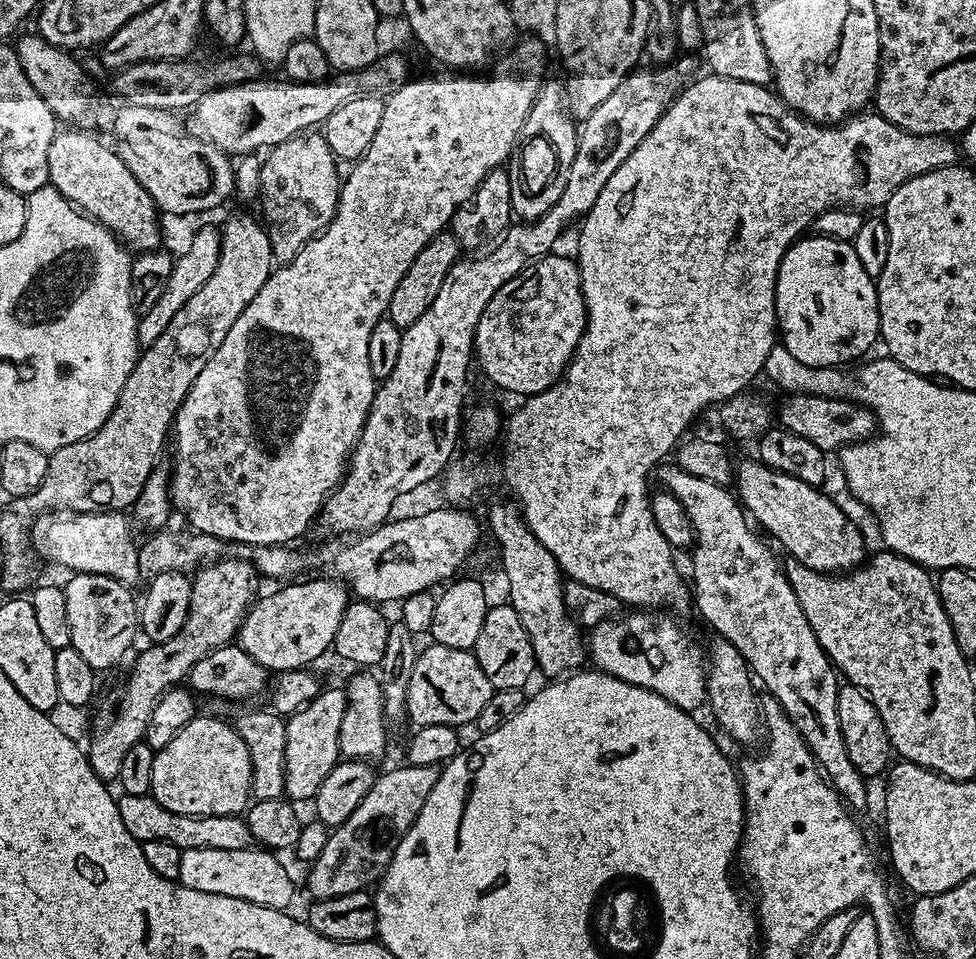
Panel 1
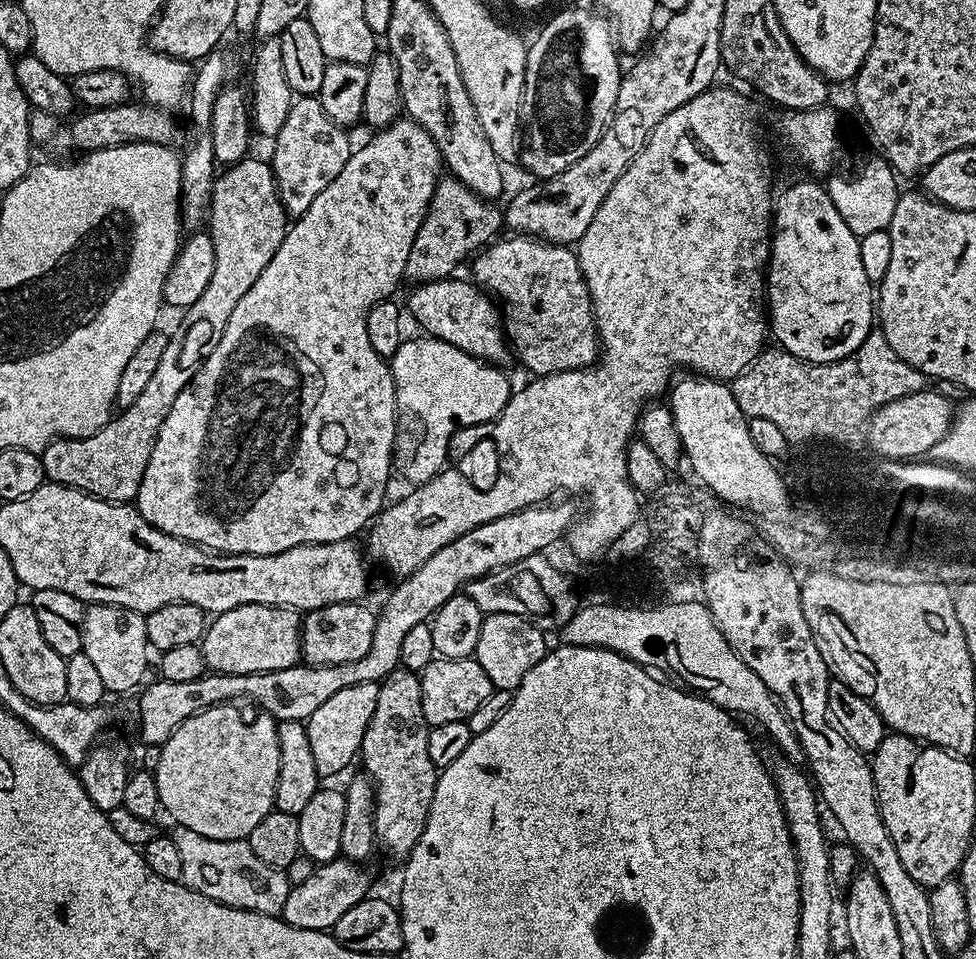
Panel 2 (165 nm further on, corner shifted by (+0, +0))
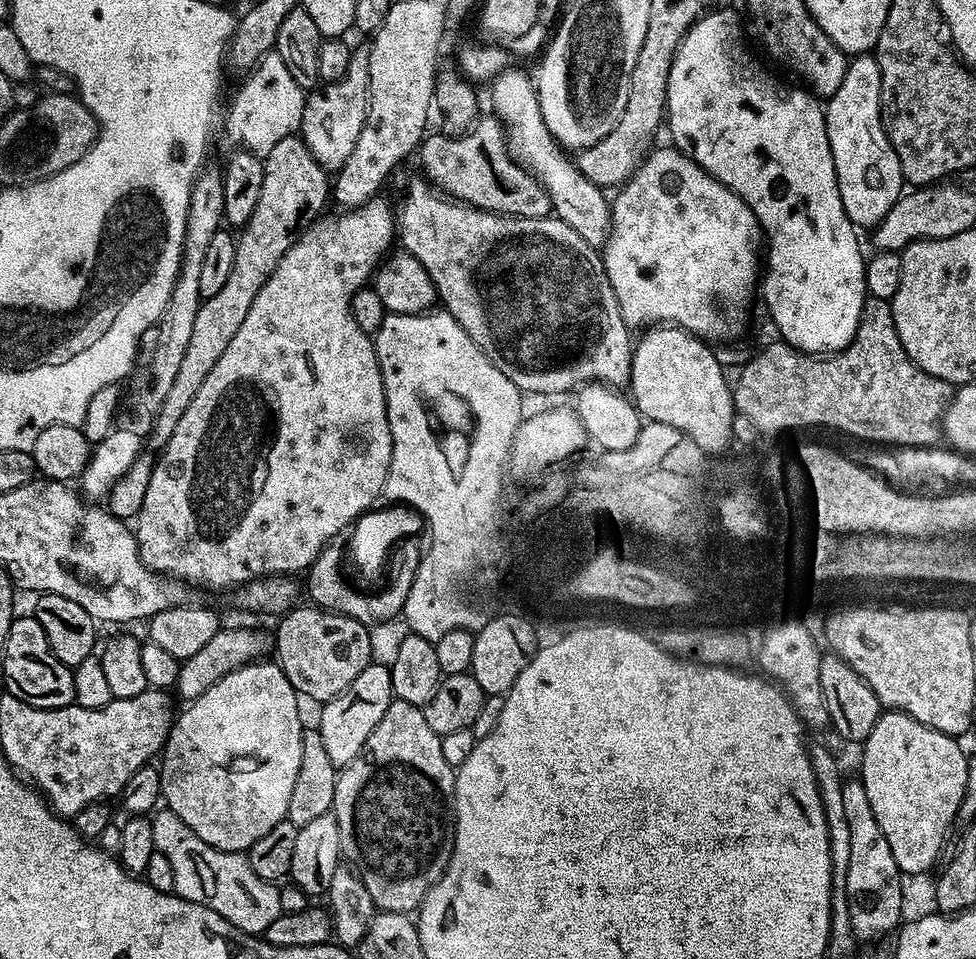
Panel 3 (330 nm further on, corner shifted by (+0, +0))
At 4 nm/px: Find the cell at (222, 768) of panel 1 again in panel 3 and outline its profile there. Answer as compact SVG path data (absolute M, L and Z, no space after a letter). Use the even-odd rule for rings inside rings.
M264 663L243 664L238 670L226 674L226 678L214 682L214 686L210 686L210 690L206 690L206 694L191 701L185 707L188 709L181 716L179 713L175 717L172 731L168 733L168 740L162 749L164 764L159 765L159 770L163 803L174 814L178 814L178 818L182 818L182 822L186 822L186 826L190 826L190 830L194 830L194 834L198 834L198 838L202 838L202 842L223 852L247 853L251 845L258 842L258 838L262 838L264 834L273 830L274 826L285 820L290 806L290 794L294 791L294 781L298 779L298 766L302 766L302 738L306 731L306 725L300 721L301 697L294 690L294 686L290 686L290 682L284 671L280 669L279 664Z

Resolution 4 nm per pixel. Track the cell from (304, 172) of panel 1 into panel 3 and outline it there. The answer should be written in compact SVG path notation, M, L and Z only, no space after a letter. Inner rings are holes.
M356 46L352 48L350 66L346 66L346 74L341 80L321 83L305 95L298 135L324 169L339 170L358 143L367 113L368 48Z

